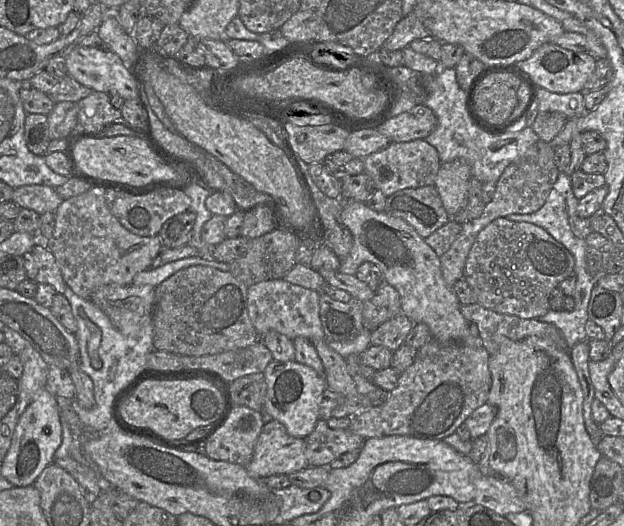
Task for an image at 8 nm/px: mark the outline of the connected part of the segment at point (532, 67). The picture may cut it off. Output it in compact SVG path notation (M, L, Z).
M552 42L541 45L527 60L511 64L523 71L540 87L558 94L584 92L585 84L596 69L596 59L587 51L572 51Z

